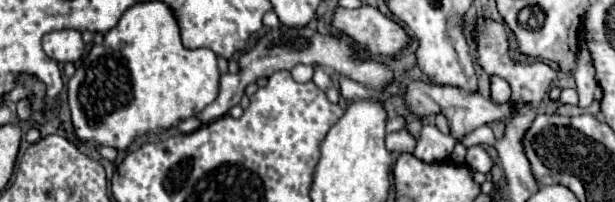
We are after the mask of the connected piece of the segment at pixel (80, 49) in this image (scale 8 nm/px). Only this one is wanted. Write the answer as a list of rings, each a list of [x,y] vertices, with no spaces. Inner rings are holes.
[[[56,30],[42,38],[44,52],[56,62],[76,62],[84,54],[84,42],[78,30]]]

